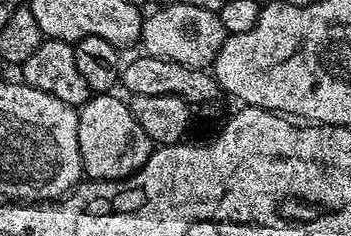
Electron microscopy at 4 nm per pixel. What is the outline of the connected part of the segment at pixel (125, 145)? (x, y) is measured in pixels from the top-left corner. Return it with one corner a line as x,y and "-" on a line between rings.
110,92
94,94
87,97
85,104
78,110
82,173
95,182
121,182
131,178
156,149
148,132
136,124
136,116
132,116
129,105
114,96

